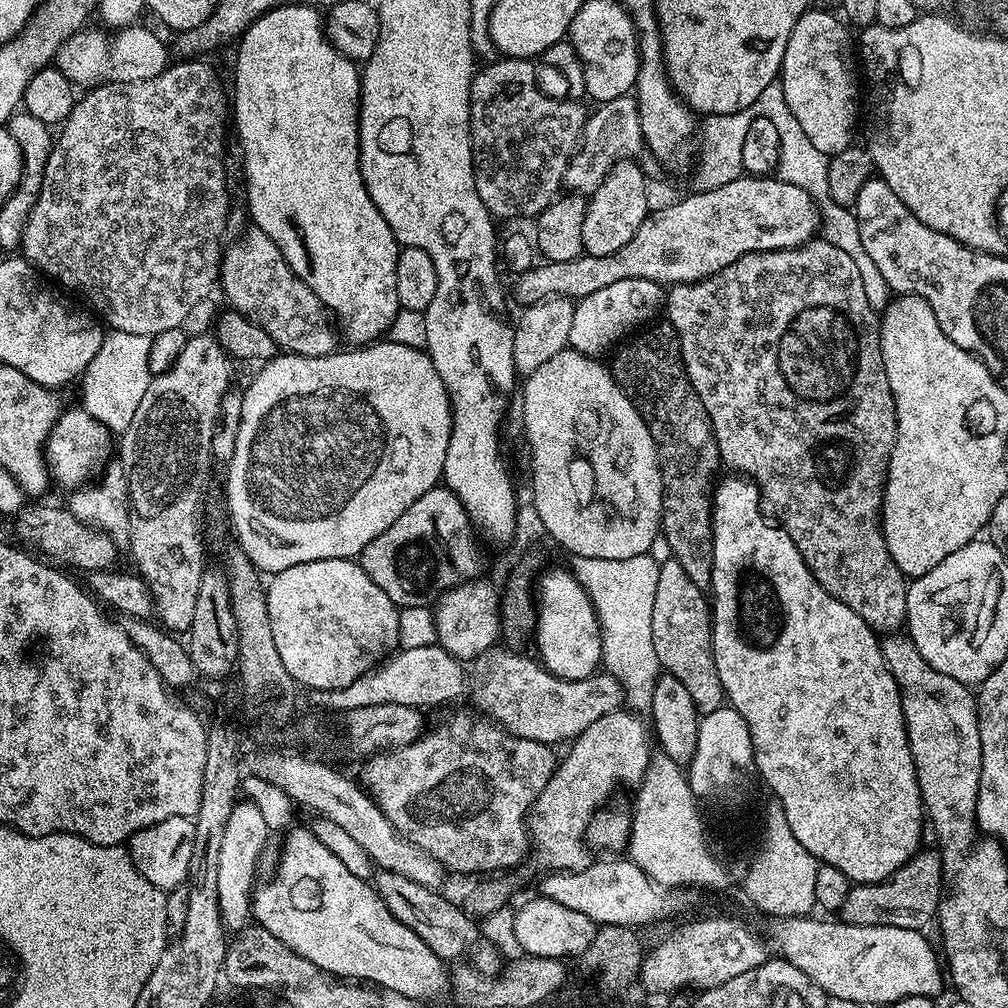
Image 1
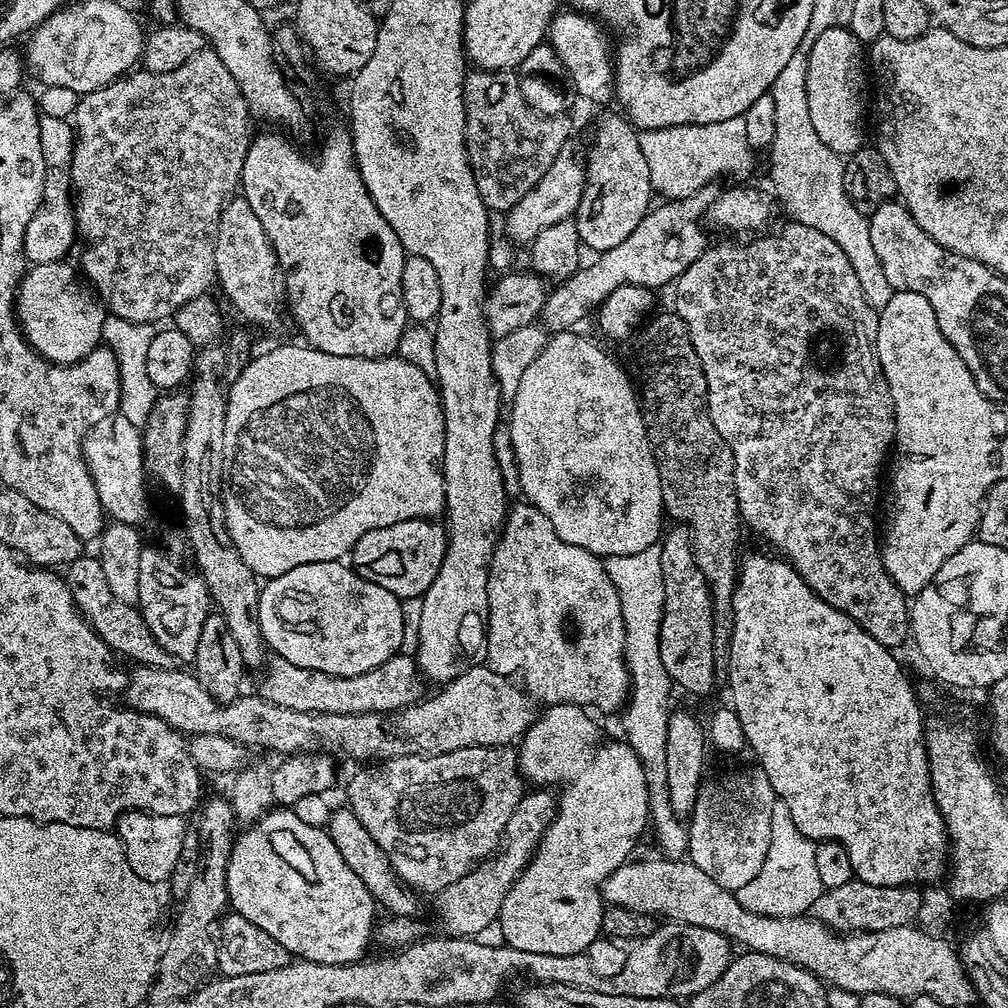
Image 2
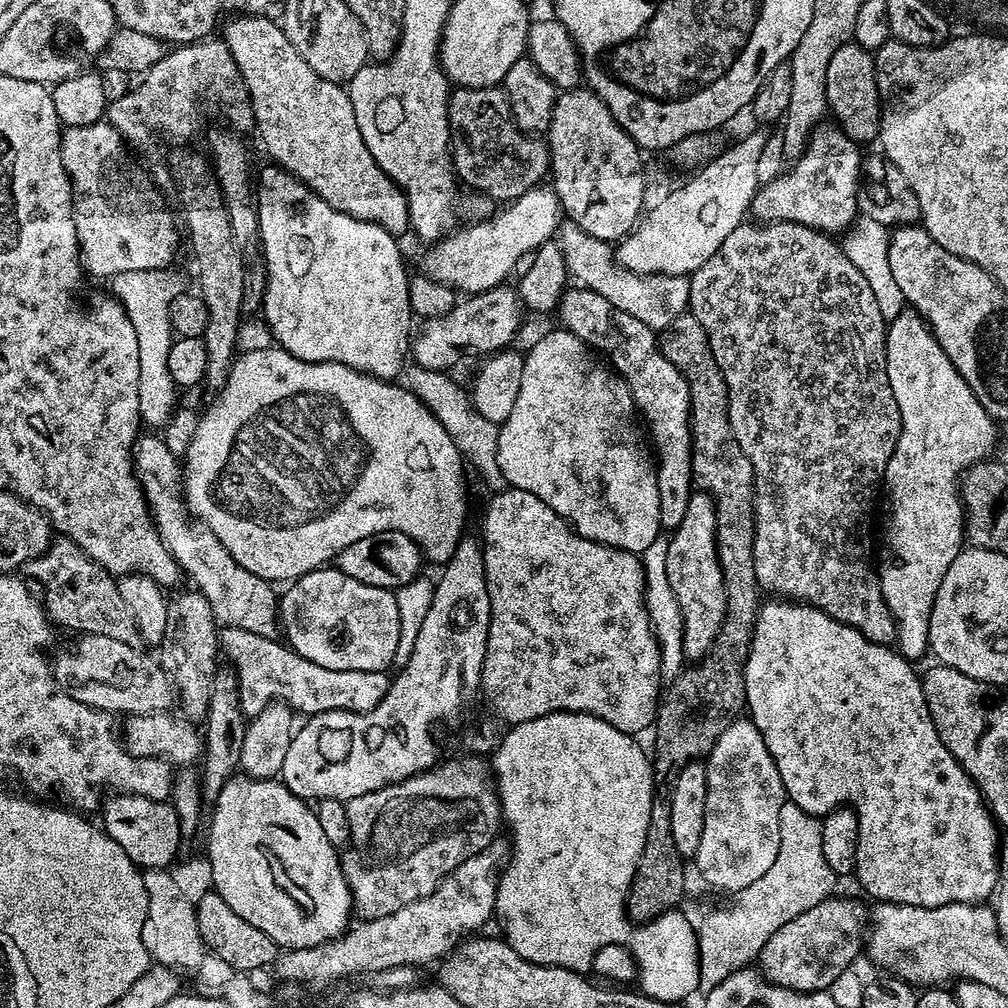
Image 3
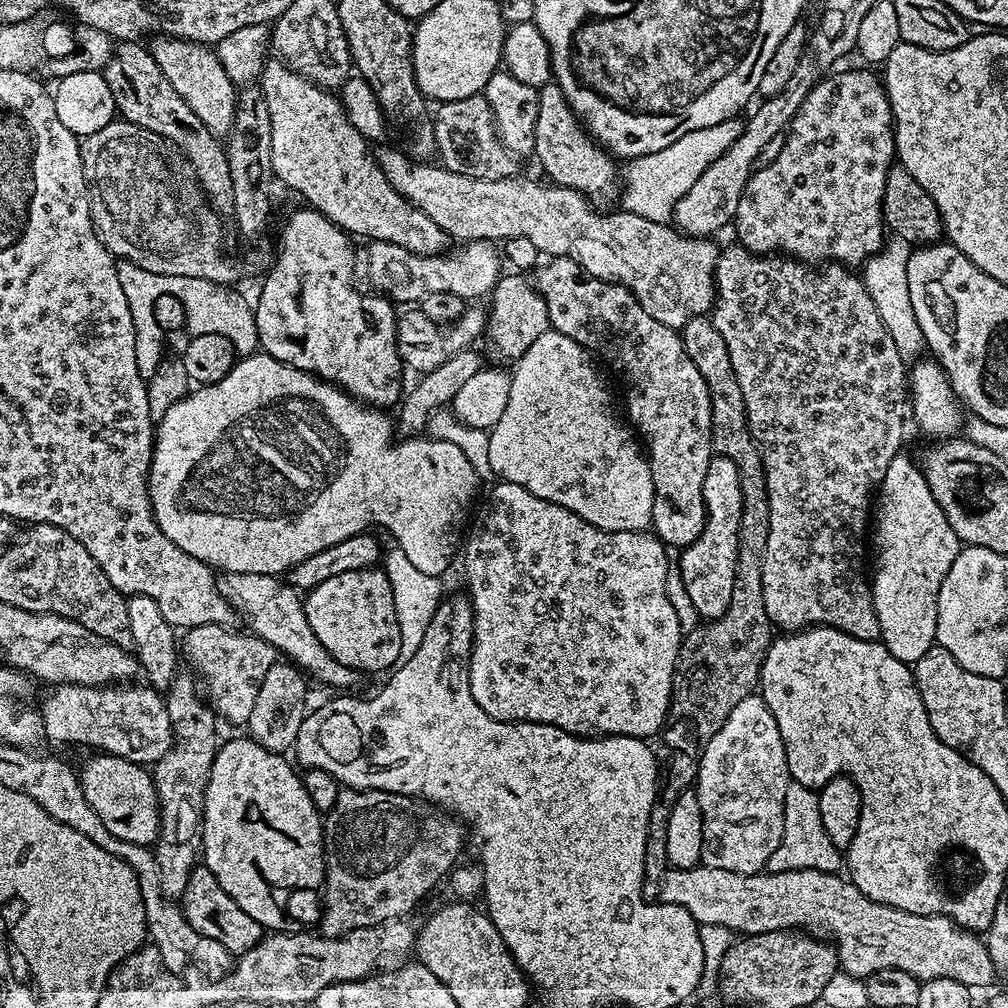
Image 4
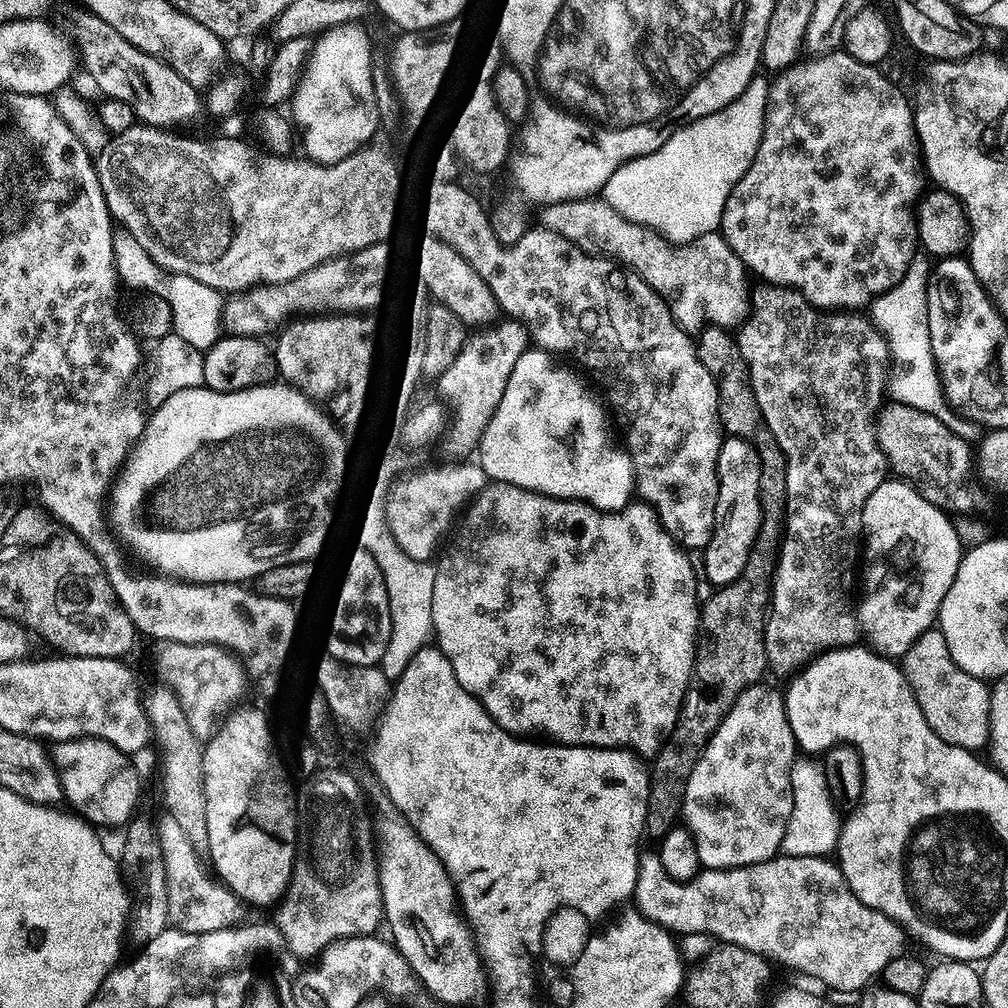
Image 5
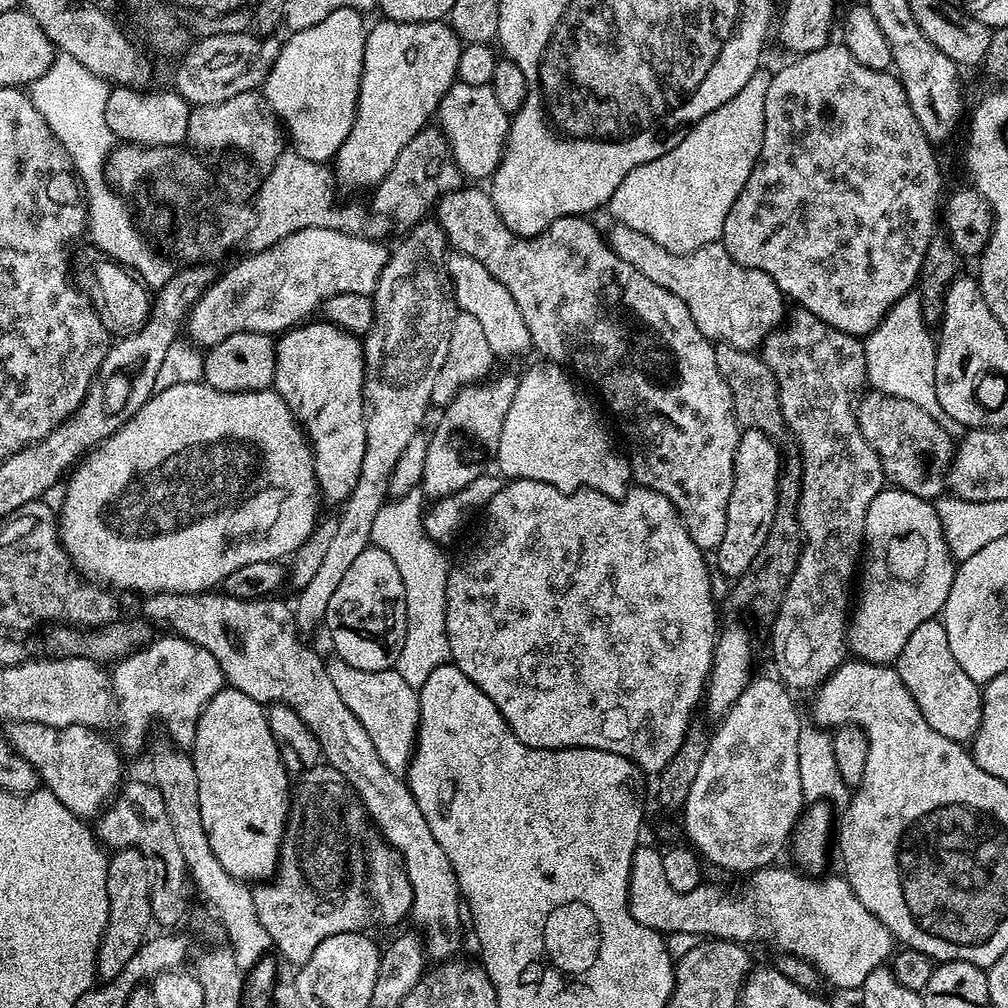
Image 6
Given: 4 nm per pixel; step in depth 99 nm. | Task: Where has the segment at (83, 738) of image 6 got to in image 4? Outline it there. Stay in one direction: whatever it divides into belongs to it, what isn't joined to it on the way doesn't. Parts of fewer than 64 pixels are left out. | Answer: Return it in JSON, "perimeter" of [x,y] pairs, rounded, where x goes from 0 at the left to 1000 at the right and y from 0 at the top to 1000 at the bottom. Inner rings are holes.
{"perimeter":[[[91,748],[79,762],[77,769],[85,795],[101,812],[102,818],[121,831],[121,835],[154,838],[159,825],[159,797],[155,791],[155,777],[144,759],[134,758],[125,752],[106,748]]]}

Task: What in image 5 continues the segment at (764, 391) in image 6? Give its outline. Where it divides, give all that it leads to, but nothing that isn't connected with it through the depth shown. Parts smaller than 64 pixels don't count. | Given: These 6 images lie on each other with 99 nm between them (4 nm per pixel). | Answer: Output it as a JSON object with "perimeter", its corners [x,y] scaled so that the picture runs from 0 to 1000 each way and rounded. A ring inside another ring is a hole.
{"perimeter":[[[699,324],[689,338],[694,358],[712,375],[714,382],[714,417],[722,433],[734,433],[745,437],[751,444],[766,444],[768,436],[758,421],[758,412],[754,409],[754,400],[750,388],[746,386],[746,376],[742,373],[742,361],[736,355],[730,342],[729,332],[720,325]],[[694,336],[694,337],[693,337]]]}

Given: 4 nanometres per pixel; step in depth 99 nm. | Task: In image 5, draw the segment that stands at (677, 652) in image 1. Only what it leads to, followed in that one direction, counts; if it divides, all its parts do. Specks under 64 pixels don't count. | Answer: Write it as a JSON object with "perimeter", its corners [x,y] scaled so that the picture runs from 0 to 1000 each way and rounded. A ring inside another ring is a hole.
{"perimeter":[[[722,433],[717,443],[714,444],[712,452],[713,500],[710,503],[712,519],[702,543],[696,548],[698,567],[702,570],[703,577],[710,579],[709,581],[727,579],[736,569],[736,565],[740,562],[740,554],[744,554],[746,544],[750,541],[750,535],[758,517],[758,503],[754,497],[754,475],[758,473],[760,464],[759,461],[754,461],[754,452],[756,452],[755,445],[751,444],[745,437],[737,437],[734,433]]]}

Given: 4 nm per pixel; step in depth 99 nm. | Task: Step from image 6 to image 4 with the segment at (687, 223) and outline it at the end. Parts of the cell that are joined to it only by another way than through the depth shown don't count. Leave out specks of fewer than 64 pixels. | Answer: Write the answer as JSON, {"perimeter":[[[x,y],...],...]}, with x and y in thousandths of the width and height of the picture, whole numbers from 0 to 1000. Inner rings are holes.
{"perimeter":[[[727,117],[720,121],[712,121],[712,125],[700,125],[696,129],[688,129],[685,133],[677,133],[669,145],[661,145],[661,149],[653,149],[649,153],[633,155],[629,159],[622,160],[621,166],[617,171],[617,189],[614,191],[613,198],[618,209],[628,210],[637,216],[645,216],[649,220],[658,222],[668,217],[668,210],[671,202],[688,185],[694,174],[705,162],[708,162],[714,154],[720,153],[720,149],[728,144],[728,141],[736,133],[738,123],[733,118]]]}

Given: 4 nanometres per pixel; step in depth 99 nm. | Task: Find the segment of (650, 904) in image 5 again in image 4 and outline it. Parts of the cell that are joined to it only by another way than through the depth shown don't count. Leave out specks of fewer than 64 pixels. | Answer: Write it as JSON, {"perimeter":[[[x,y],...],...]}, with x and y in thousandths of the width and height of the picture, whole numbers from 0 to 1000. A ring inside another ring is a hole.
{"perimeter":[[[701,859],[667,861],[656,870],[653,883],[654,892],[658,896],[677,899],[693,918],[720,919],[727,927],[738,929],[797,923],[801,928],[818,935],[827,935],[833,960],[845,968],[860,970],[871,962],[890,960],[914,974],[927,970],[946,970],[946,974],[954,974],[965,982],[976,980],[983,972],[989,971],[988,959],[980,945],[979,936],[969,926],[953,921],[941,909],[903,907],[899,903],[867,895],[859,891],[859,887],[855,887],[855,883],[851,883],[844,872],[827,865],[784,863],[765,866],[759,863],[741,869]]]}

